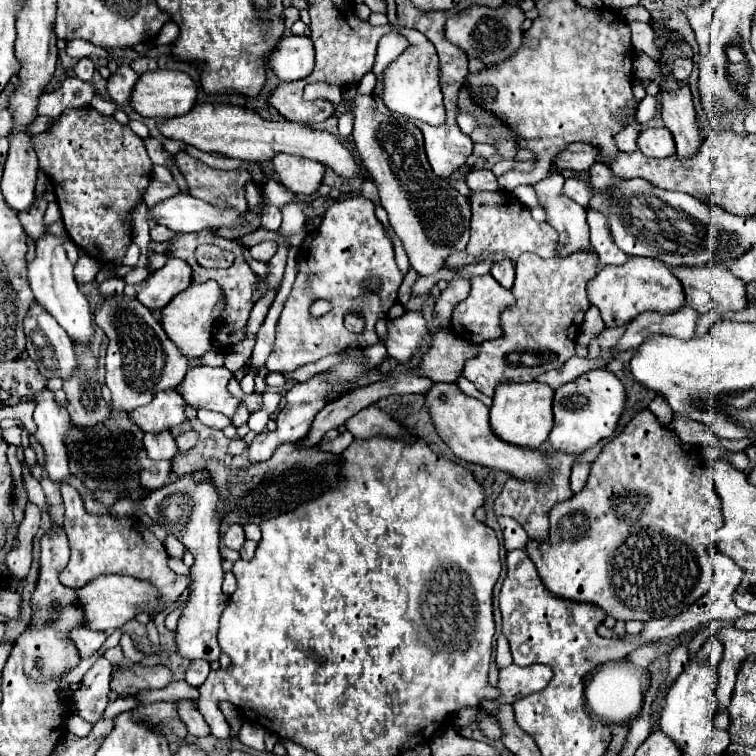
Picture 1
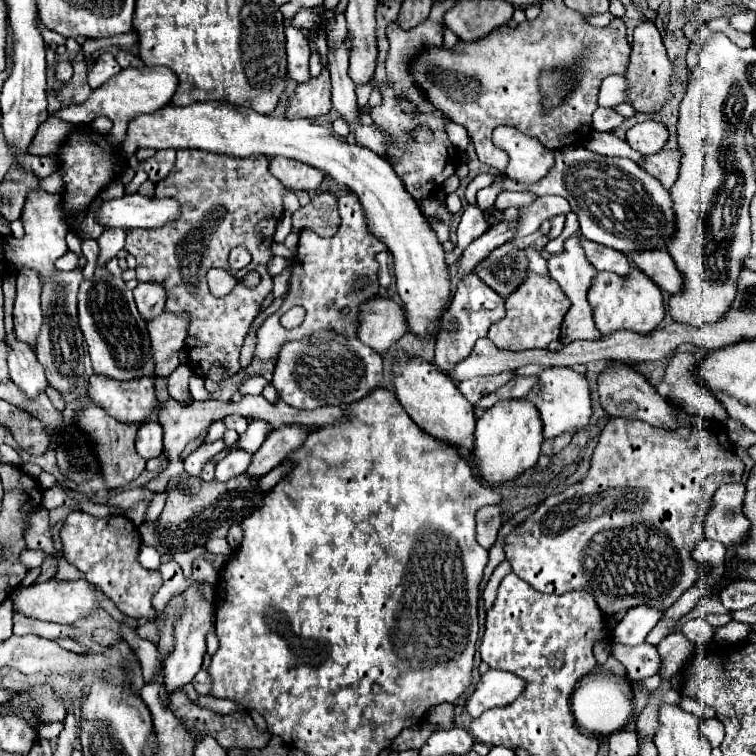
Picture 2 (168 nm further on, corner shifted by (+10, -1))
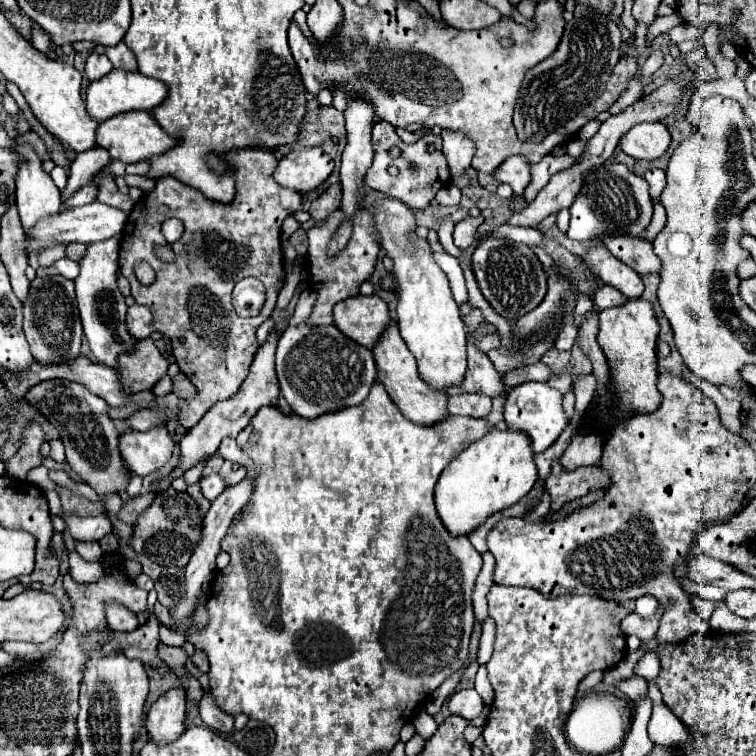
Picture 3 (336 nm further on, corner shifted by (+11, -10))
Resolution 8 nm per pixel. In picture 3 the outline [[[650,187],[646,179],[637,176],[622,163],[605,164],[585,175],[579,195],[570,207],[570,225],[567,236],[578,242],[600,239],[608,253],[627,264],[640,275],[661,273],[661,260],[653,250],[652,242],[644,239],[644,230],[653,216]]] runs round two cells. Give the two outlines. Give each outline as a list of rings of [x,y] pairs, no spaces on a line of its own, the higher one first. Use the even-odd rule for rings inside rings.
[[[603,163],[585,175],[582,190],[570,207],[567,236],[578,242],[623,234],[630,237],[644,237],[644,230],[650,224],[654,210],[649,190],[646,179],[635,175],[624,164]]]
[[[612,235],[600,239],[608,253],[627,264],[640,275],[661,273],[661,260],[653,250],[652,242],[644,237],[630,237],[630,235]]]

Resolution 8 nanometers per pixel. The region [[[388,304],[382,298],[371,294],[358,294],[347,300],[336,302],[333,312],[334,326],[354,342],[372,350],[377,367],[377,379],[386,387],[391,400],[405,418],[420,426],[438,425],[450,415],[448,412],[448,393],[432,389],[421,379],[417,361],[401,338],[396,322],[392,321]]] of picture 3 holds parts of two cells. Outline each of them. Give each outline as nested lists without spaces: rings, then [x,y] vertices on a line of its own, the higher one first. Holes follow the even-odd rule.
[[[358,294],[341,300],[332,310],[334,326],[354,342],[372,350],[392,322],[387,306],[376,294]]]
[[[396,322],[389,323],[388,329],[381,334],[379,341],[372,349],[377,367],[377,379],[386,387],[391,400],[405,418],[420,426],[438,425],[450,415],[448,412],[448,393],[432,389],[421,379],[417,370],[417,361],[401,338]]]

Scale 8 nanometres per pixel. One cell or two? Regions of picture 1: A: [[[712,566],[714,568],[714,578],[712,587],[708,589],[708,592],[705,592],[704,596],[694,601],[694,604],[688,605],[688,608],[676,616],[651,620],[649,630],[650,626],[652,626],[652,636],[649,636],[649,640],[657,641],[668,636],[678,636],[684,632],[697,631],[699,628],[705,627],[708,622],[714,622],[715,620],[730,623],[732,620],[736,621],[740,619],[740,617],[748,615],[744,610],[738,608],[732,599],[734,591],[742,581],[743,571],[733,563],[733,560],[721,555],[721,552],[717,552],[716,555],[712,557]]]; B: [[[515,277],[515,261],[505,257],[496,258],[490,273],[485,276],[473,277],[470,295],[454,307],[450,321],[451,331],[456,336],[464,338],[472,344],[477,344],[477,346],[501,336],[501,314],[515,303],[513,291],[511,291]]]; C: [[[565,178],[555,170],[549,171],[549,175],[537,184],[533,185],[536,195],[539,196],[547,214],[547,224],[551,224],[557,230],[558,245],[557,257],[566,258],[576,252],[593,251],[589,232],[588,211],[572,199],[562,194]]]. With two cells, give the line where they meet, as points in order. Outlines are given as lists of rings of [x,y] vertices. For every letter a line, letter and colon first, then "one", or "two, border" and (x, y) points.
A: one
B: two, border (488, 273), (500, 284), (510, 289)
C: one

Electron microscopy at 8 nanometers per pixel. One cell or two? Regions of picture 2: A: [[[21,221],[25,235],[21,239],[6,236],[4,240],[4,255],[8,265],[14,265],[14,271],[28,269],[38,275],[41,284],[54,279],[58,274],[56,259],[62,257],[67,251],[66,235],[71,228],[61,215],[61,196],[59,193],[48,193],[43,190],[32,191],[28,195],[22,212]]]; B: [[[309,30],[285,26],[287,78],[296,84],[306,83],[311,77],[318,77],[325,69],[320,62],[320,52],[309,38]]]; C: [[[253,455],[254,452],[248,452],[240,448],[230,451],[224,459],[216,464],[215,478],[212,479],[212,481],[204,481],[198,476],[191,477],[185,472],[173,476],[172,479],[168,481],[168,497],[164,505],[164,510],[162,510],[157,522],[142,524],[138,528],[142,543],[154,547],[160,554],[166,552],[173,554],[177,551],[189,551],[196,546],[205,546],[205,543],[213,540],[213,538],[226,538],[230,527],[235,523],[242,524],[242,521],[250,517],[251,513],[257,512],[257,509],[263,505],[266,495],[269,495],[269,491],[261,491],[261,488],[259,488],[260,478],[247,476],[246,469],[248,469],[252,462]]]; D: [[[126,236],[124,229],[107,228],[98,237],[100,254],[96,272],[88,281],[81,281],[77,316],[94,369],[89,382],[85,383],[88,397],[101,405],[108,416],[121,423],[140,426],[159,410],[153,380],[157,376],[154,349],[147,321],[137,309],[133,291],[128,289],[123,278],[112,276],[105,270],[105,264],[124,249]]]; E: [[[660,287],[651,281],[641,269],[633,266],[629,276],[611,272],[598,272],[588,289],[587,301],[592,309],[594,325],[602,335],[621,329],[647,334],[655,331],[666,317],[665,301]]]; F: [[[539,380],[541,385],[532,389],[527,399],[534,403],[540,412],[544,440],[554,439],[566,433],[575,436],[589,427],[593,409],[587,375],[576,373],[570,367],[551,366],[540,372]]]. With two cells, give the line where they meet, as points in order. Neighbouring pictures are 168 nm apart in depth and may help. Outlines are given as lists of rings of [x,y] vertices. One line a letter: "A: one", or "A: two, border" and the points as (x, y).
A: one
B: two, border (300, 29), (305, 42), (310, 48), (307, 67), (311, 76)
C: two, border (245, 472), (228, 480), (215, 479)
D: two, border (94, 374), (100, 374), (120, 381), (129, 381), (141, 376), (152, 378)
E: one
F: one

